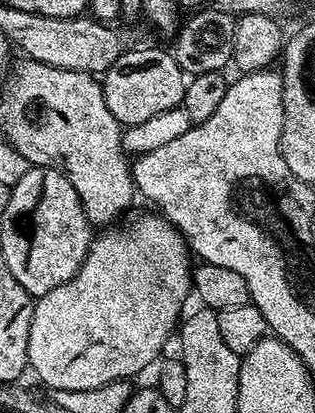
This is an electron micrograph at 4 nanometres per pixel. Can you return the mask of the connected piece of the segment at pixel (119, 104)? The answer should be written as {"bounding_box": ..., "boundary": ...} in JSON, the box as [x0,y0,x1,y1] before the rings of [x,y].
{"bounding_box":[100,46,187,127],"boundary":[[[145,46],[142,50],[130,48],[125,51],[111,68],[105,71],[100,79],[103,88],[103,100],[111,108],[111,116],[121,123],[122,127],[143,124],[159,112],[171,112],[181,106],[185,95],[187,75],[173,58],[168,49],[160,50],[157,46]]]}

